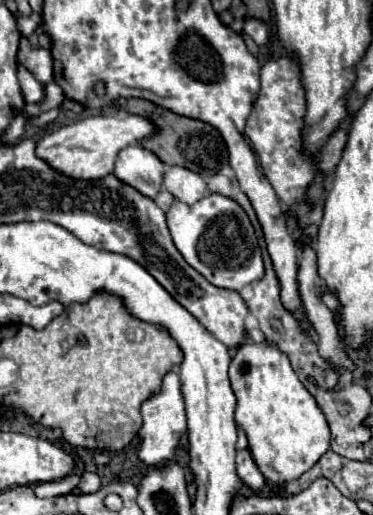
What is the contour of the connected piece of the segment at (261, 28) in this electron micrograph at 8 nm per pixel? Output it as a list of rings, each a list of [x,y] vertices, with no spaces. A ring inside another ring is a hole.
[[[248,18],[246,24],[244,24],[244,32],[256,42],[256,44],[266,44],[268,42],[268,28],[262,20],[256,20],[256,18]]]

